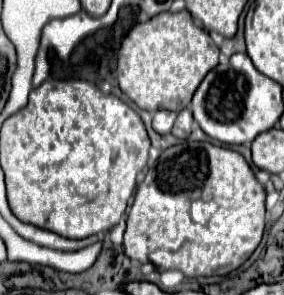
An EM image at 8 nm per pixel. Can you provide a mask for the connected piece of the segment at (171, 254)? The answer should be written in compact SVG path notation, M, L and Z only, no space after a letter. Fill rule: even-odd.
M184 140L164 150L138 186L126 218L124 252L132 260L154 264L158 272L180 270L188 278L224 276L240 268L258 248L266 228L264 200L266 192L242 154L210 142Z

